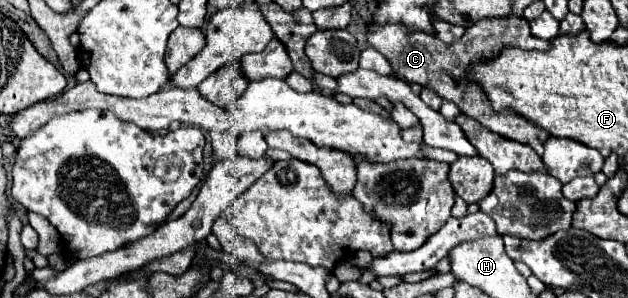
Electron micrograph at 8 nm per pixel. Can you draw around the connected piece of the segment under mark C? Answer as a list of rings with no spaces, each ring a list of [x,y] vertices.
[[[512,16],[492,18],[492,20],[486,18],[486,20],[470,26],[466,30],[466,34],[462,36],[462,40],[458,40],[454,44],[444,44],[442,40],[438,40],[434,36],[428,36],[428,34],[422,34],[422,32],[406,36],[404,28],[396,26],[396,24],[374,26],[372,30],[374,30],[374,34],[368,38],[370,46],[374,46],[378,52],[382,52],[390,60],[390,64],[394,66],[398,78],[402,78],[406,82],[418,82],[424,88],[436,90],[436,94],[440,94],[444,100],[452,100],[466,116],[472,116],[482,126],[490,128],[492,132],[498,132],[504,138],[528,144],[528,146],[532,146],[538,152],[538,156],[542,156],[544,142],[550,136],[546,130],[538,128],[536,124],[528,122],[526,118],[518,116],[516,112],[512,114],[512,110],[494,112],[492,106],[490,106],[490,102],[484,98],[484,94],[482,94],[482,90],[478,86],[474,86],[474,84],[472,86],[468,86],[468,84],[460,86],[460,84],[454,82],[454,80],[462,80],[464,78],[466,68],[468,68],[468,64],[474,58],[486,58],[490,54],[496,54],[506,44],[520,46],[524,50],[532,50],[532,48],[536,48],[536,50],[548,50],[550,48],[548,42],[544,42],[540,38],[534,38],[530,34],[528,20],[524,20],[524,18],[512,18]]]

